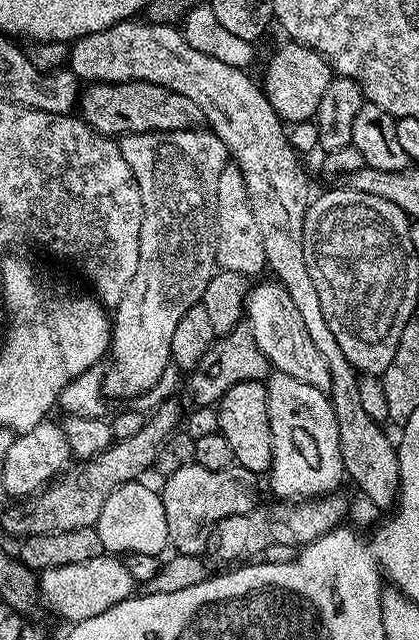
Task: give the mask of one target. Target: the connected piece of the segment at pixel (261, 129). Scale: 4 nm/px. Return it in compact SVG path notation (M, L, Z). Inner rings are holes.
M129 21L126 23L119 23L110 29L102 29L98 33L90 33L86 37L75 40L71 44L68 61L66 67L69 71L77 76L80 81L85 84L91 85L95 82L98 83L129 83L130 81L142 81L143 83L153 83L154 85L162 85L166 89L170 89L174 93L182 93L182 97L190 97L190 101L194 101L194 105L198 105L198 109L202 109L204 114L204 123L210 128L211 134L217 135L222 141L222 145L228 150L231 162L242 173L242 177L246 181L246 193L248 194L248 204L250 209L254 209L254 221L258 221L258 233L262 233L262 249L266 249L266 261L268 262L267 270L273 271L275 282L284 287L286 293L290 295L294 301L295 308L302 313L303 324L306 327L306 332L309 333L310 338L314 341L314 345L318 347L322 358L326 361L326 366L330 371L332 378L332 387L330 390L330 398L332 401L332 408L334 409L334 417L338 421L338 441L340 442L340 456L344 462L344 469L347 478L352 478L357 483L359 494L370 497L370 501L374 501L374 505L378 505L381 509L388 509L396 502L397 494L400 490L400 470L398 469L398 457L396 456L397 444L388 440L388 435L383 431L381 424L374 418L366 413L366 409L362 409L362 400L360 393L358 393L358 385L360 379L355 367L350 365L350 361L346 361L346 353L342 353L338 341L334 338L334 332L330 329L330 324L326 321L326 313L322 313L322 301L318 297L318 289L314 289L314 280L310 277L310 269L306 269L306 253L304 252L304 215L308 211L310 202L310 194L308 195L308 175L304 172L304 167L300 164L301 156L295 148L289 146L289 132L286 130L286 124L283 119L277 117L274 109L270 105L268 98L264 96L263 90L252 81L248 76L249 72L243 67L235 67L234 65L226 65L223 61L214 61L214 57L206 57L206 53L198 53L198 49L190 49L190 45L184 40L183 34L175 26L166 23L149 23L147 21Z

